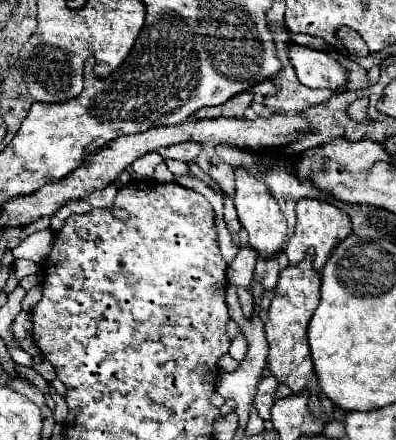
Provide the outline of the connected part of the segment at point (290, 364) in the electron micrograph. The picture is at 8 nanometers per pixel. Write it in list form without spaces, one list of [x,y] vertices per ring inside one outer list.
[[[308,253],[298,267],[286,267],[280,273],[278,285],[274,289],[274,297],[268,309],[268,321],[264,325],[266,341],[268,341],[268,369],[276,377],[278,383],[292,389],[292,393],[308,393],[308,411],[316,419],[324,419],[326,423],[332,419],[342,419],[342,413],[338,407],[334,407],[328,399],[322,399],[324,395],[312,387],[318,387],[310,349],[308,349],[308,321],[312,319],[312,313],[318,307],[320,301],[320,275],[312,269],[313,253]]]

